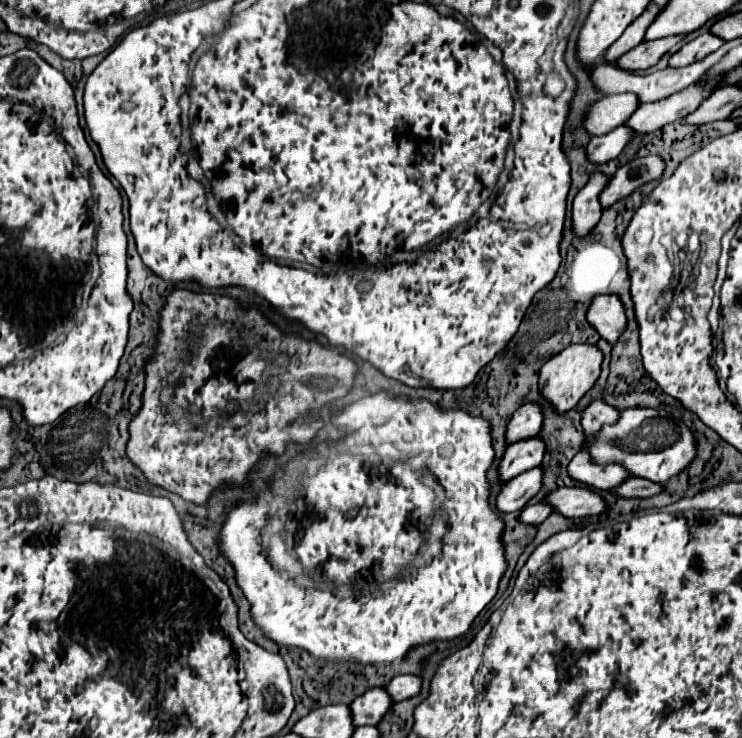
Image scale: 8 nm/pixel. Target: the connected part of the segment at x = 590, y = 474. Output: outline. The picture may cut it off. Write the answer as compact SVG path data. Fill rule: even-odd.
M580 451L568 465L568 473L572 479L598 491L614 489L632 477L632 473L620 463L596 463L590 451Z

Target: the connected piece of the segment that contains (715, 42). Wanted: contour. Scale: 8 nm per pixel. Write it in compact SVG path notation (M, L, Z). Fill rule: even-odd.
M704 33L700 35L698 39L686 43L680 51L676 51L672 57L670 57L670 67L680 67L680 65L690 65L694 61L700 61L704 59L706 55L714 53L716 49L720 49L724 45L724 39L716 37L714 33Z

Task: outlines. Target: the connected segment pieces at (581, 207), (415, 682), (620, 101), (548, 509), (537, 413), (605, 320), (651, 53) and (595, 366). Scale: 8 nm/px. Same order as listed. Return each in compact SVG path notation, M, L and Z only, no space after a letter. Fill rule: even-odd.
M594 171L584 185L584 189L578 191L572 203L572 221L574 221L574 231L576 235L586 235L602 215L602 205L600 205L600 193L606 189L610 183L610 177L604 175L602 171Z
M398 675L388 685L386 691L392 695L394 701L404 701L416 697L422 691L422 677L418 675Z
M634 93L602 97L590 107L584 127L590 135L606 135L616 127L624 125L638 107L640 107L640 99Z
M540 501L536 505L528 505L522 509L522 515L520 515L520 521L524 523L530 523L530 525L540 525L542 521L546 521L546 517L554 511L554 507L546 501Z
M524 403L508 423L508 443L528 439L542 431L544 407L540 403Z
M598 295L588 309L588 321L608 343L614 345L628 325L624 303L618 295Z
M672 35L672 37L662 37L654 41L642 41L634 49L630 49L626 55L618 59L618 67L622 69L648 69L660 61L660 57L670 51L678 41L682 41L684 35Z
M588 343L568 345L564 351L560 351L550 361L546 361L544 367L540 369L542 395L556 407L556 411L570 411L600 377L602 361L604 361L604 355L596 345L588 345Z

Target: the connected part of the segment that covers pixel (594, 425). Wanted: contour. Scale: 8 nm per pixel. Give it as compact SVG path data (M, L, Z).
M594 401L584 409L582 415L582 427L588 439L596 439L600 429L604 425L614 425L620 419L620 409L604 403L604 401Z

